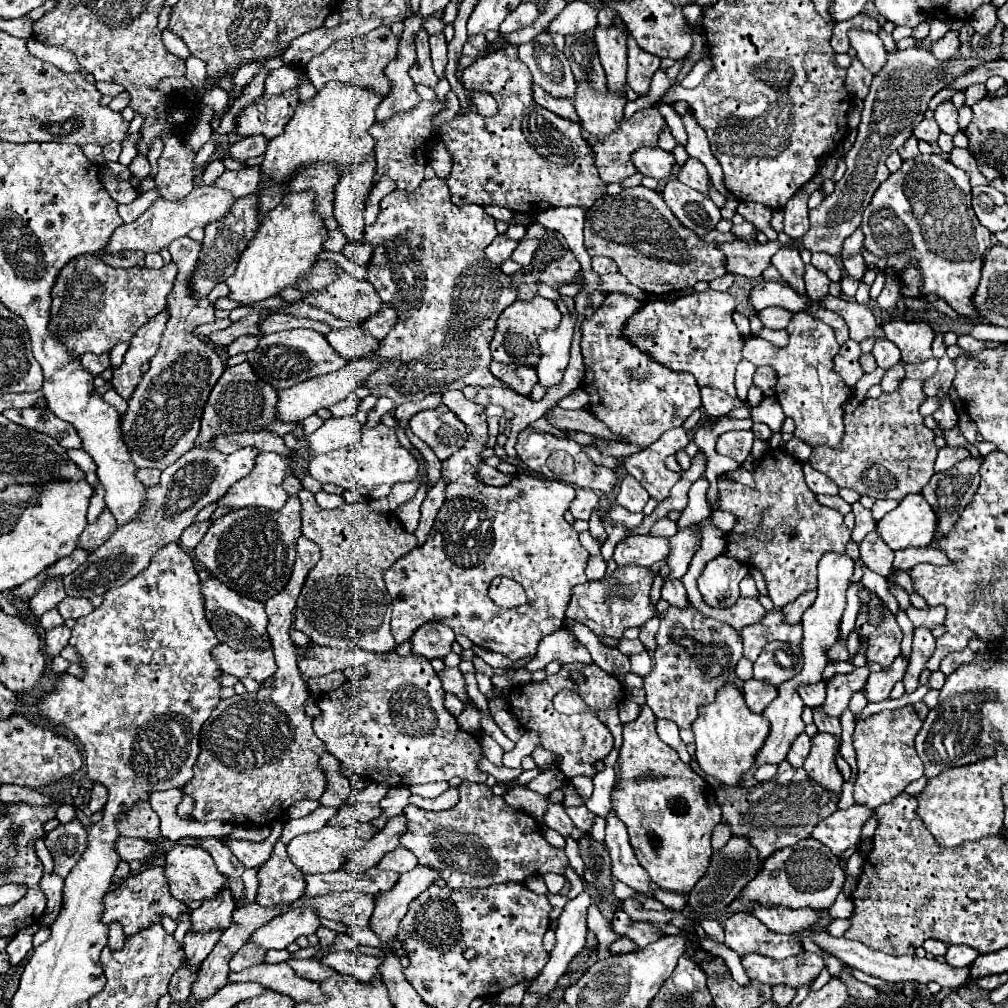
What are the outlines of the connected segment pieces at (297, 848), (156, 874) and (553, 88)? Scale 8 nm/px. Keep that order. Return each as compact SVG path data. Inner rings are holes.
M355 824L355 826L347 826L347 828L339 828L339 826L325 826L317 832L307 832L307 834L299 834L295 836L289 844L287 844L287 854L291 858L291 862L303 872L303 874L317 874L317 872L335 872L339 868L343 868L343 864L347 862L349 854L363 848L365 842L369 842L373 836L377 834L377 828L373 824Z
M147 866L143 872L129 876L115 890L111 890L107 894L103 920L107 924L117 920L123 926L125 936L133 936L133 934L139 934L139 930L149 928L151 924L159 924L163 916L169 916L169 918L173 918L173 922L179 922L181 914L191 914L191 908L171 896L165 868L163 866Z
M539 34L527 44L519 46L519 58L527 64L533 84L547 90L553 98L575 98L575 80L569 62L561 50L555 48L549 34Z

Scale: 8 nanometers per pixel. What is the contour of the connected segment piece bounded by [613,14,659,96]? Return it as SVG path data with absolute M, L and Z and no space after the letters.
M615 14L615 18L613 18L613 26L625 30L625 34L627 34L627 84L639 96L643 96L649 90L649 82L651 82L653 72L659 70L659 58L653 54L647 54L645 50L639 48L639 44L631 36L631 32L627 30L627 26L619 18L619 14Z

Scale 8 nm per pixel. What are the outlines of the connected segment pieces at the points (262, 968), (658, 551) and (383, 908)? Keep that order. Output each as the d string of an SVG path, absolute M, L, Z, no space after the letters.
M287 962L279 964L257 964L241 972L229 972L229 982L257 982L271 990L291 996L295 1002L319 1004L325 1000L325 994L319 982L309 982L291 970Z
M629 534L617 544L613 560L617 562L617 566L629 566L629 564L653 566L655 562L667 556L667 550L669 550L667 538L655 538L649 534L647 536Z
M417 864L413 870L401 874L393 890L387 890L385 894L379 894L375 898L375 912L371 916L369 926L381 938L381 942L389 942L395 938L397 924L407 914L409 902L439 878L439 870Z

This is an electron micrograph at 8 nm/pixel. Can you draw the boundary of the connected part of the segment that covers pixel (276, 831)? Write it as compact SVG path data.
M273 822L271 824L269 838L263 840L263 842L231 840L231 842L225 842L225 844L239 858L239 862L243 862L245 868L257 868L257 866L261 866L270 857L273 844L281 836L281 832L283 832L283 824L281 822Z

